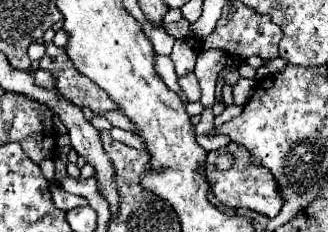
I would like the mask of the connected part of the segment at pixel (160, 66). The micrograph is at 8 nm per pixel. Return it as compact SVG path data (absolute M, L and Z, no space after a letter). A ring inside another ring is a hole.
M154 55L154 69L162 77L162 81L168 85L168 89L172 89L182 99L182 103L188 103L188 99L186 99L186 95L184 95L184 91L182 91L182 87L178 83L178 77L174 73L172 59L164 57L164 55Z

